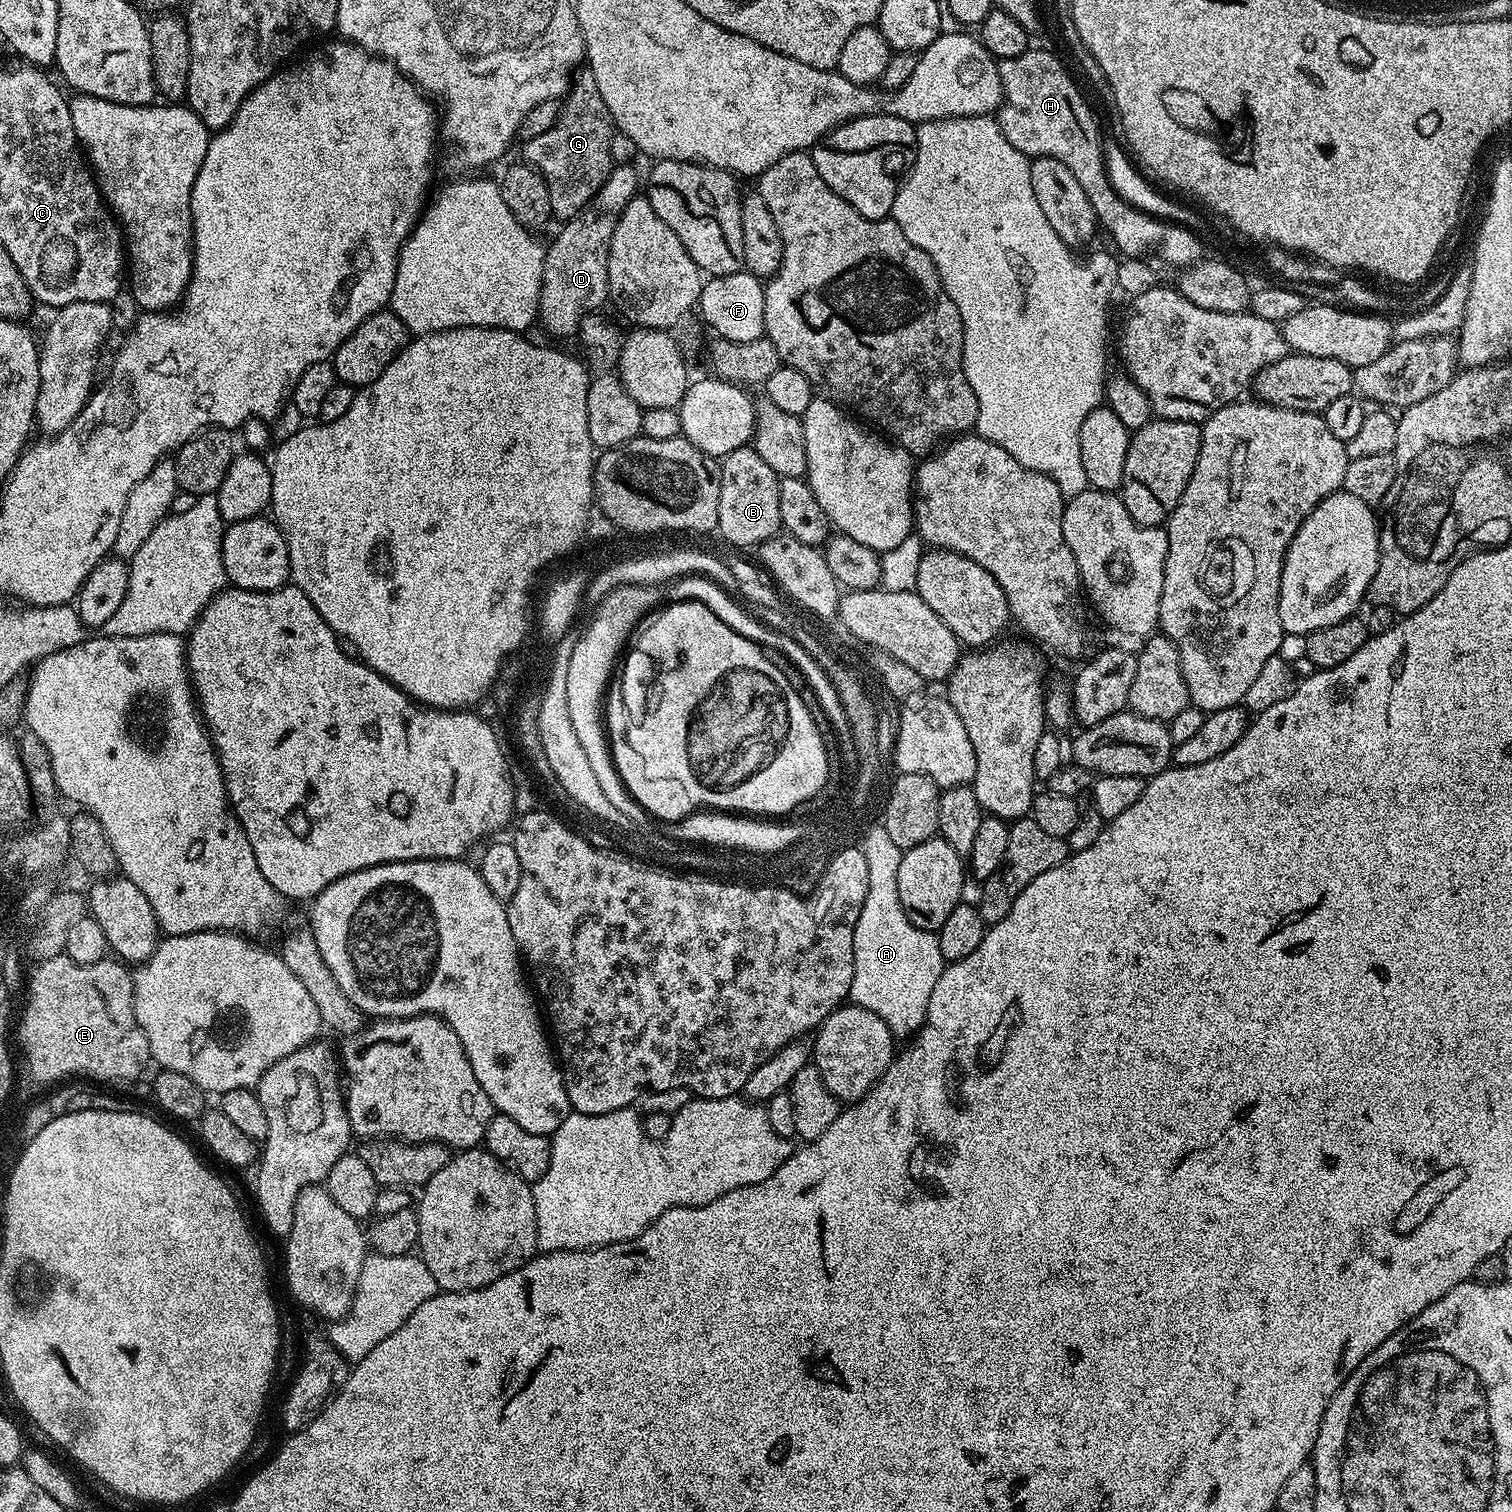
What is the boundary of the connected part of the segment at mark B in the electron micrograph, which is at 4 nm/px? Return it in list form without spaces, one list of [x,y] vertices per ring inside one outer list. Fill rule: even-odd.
[[[745,446],[726,454],[719,461],[720,493],[718,494],[718,533],[736,548],[752,548],[766,543],[781,531],[778,514],[780,477],[758,458],[755,447]]]

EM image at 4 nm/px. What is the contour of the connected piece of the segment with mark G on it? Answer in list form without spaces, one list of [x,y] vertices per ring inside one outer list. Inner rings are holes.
[[[581,67],[563,97],[554,126],[550,126],[546,134],[538,134],[538,138],[530,138],[522,144],[523,159],[540,171],[546,190],[550,190],[550,210],[556,220],[567,222],[578,215],[612,173],[614,161],[610,142],[613,131],[612,115],[606,102],[602,102],[598,82],[594,82],[591,68]]]

